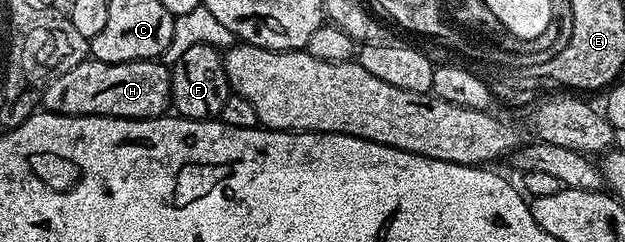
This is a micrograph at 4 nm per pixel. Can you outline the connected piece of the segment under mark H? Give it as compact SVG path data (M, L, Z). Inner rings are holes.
M86 60L71 72L63 72L43 90L43 106L51 114L99 114L111 118L156 118L166 113L170 105L169 72L170 67L164 61L150 60L147 62L99 62Z

